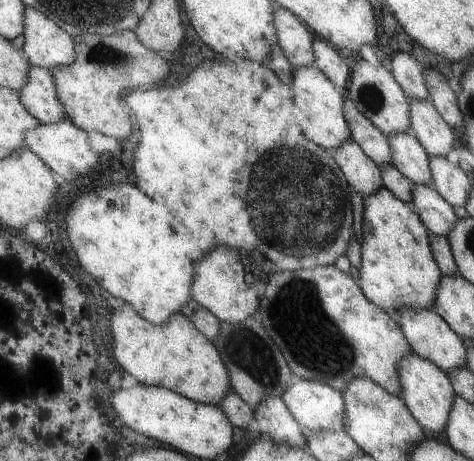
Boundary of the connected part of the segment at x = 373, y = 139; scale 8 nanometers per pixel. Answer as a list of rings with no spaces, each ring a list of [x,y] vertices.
[[[352,99],[343,104],[344,116],[351,127],[351,139],[380,167],[391,164],[391,145],[387,136],[356,108]]]

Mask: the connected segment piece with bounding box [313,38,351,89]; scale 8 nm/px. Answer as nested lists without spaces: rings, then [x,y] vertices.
[[[322,38],[315,40],[314,49],[316,62],[313,66],[325,72],[336,85],[340,85],[340,88],[346,89],[348,84],[351,84],[350,68],[346,60],[338,54],[338,50],[334,50],[332,44]]]

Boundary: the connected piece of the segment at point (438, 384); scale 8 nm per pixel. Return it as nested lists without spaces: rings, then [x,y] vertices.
[[[411,352],[399,360],[399,379],[401,382],[400,395],[424,430],[444,433],[456,396],[450,376],[436,363],[421,357],[418,353]]]

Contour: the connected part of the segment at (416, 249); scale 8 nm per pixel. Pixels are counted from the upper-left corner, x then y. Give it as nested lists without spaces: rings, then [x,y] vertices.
[[[384,186],[364,196],[363,202],[360,288],[373,303],[392,315],[400,307],[432,308],[439,288],[440,270],[430,250],[427,226],[408,204],[400,202],[399,197]]]

